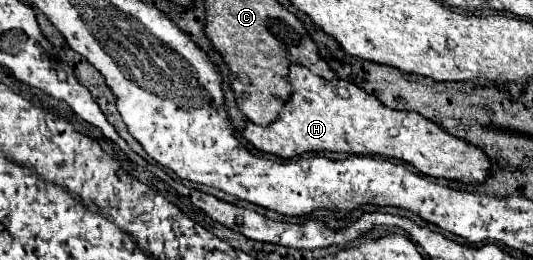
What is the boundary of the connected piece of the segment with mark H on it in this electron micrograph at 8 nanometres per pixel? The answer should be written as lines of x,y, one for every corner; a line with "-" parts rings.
303,65
289,67
289,81
291,97
285,101
275,121
269,125
245,121
243,137
261,153
271,153
281,159
291,159
307,151
385,155
409,163
425,175
463,183
481,183
489,175
489,159
481,149
449,135
419,113
389,109
357,85
343,79
327,81

